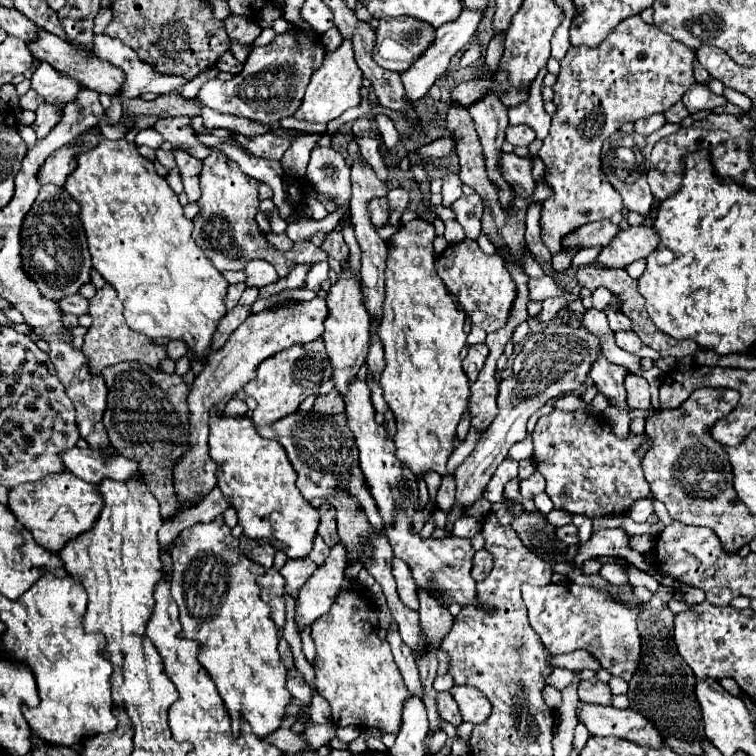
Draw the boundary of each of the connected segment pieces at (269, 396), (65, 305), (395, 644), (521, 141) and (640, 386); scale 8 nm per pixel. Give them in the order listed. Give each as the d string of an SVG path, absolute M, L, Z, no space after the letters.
M315 339L309 345L293 345L277 353L275 357L261 361L261 365L257 365L255 379L243 387L245 395L257 401L257 409L251 411L253 425L255 427L273 425L275 421L295 413L299 403L309 395L317 395L319 387L325 381L329 381L329 377L331 377L331 365L323 347L323 339Z
M69 295L69 297L63 297L59 301L59 309L65 311L65 313L73 313L73 315L85 315L87 313L87 307L89 307L89 301L81 295Z
M391 631L391 633L387 635L387 641L389 641L391 649L393 649L395 663L397 663L399 671L401 671L401 675L403 675L403 679L405 679L407 689L409 689L413 695L419 695L419 697L421 697L421 695L425 693L425 689L423 689L423 685L421 685L421 681L419 681L419 671L417 671L417 665L415 665L415 655L413 655L413 651L401 641L399 631Z
M515 125L515 127L507 127L507 137L505 137L511 145L519 145L519 147L529 147L535 141L535 131L529 125Z
M627 375L625 377L625 391L627 391L627 401L635 409L647 409L649 407L649 383L645 377L639 375Z

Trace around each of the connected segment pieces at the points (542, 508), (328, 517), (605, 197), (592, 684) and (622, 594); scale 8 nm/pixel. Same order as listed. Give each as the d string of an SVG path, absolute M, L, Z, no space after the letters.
M542 492L535 496L533 500L536 508L544 515L547 515L554 508L551 499L545 492Z
M321 503L319 507L321 513L321 523L319 523L319 535L325 539L325 543L331 543L335 539L337 533L337 525L335 525L335 517L333 517L333 507L327 503Z
M639 15L623 19L599 47L571 47L561 61L561 73L553 85L557 113L551 119L551 131L543 139L539 157L545 163L545 183L551 187L553 195L543 201L541 209L541 239L551 255L559 253L561 239L577 229L579 225L591 221L611 219L617 211L623 209L621 195L611 187L601 169L601 145L609 139L623 123L635 123L639 117L649 117L655 113L665 113L671 105L681 101L683 93L695 83L693 61L697 59L695 51L681 41L675 41L655 25L647 25Z
M581 681L579 683L579 699L585 703L611 705L611 691L607 683L601 681Z
M577 567L575 571L571 571L569 581L579 583L579 585L593 585L593 587L605 587L609 589L609 593L625 603L637 605L641 609L641 621L639 621L639 629L641 629L641 643L643 643L643 655L641 655L641 665L637 669L637 673L633 675L633 681L629 681L629 701L631 701L631 709L639 711L641 715L649 717L649 721L653 721L653 725L657 725L657 729L661 729L661 735L665 737L665 743L677 753L677 755L687 755L687 753L695 753L695 755L703 755L701 751L701 739L705 737L703 729L701 729L701 711L699 711L699 703L695 699L693 693L693 685L695 685L695 677L693 671L689 669L689 665L685 665L683 657L677 653L677 647L673 645L673 613L667 609L669 599L673 599L675 589L671 585L659 585L657 593L651 597L651 601L647 605L641 605L629 587L613 587L607 581L603 581L599 575L583 575L581 569Z

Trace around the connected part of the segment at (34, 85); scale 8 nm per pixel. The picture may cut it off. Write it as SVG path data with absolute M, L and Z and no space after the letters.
M41 63L31 75L31 89L39 93L47 103L53 103L57 99L69 103L79 91L79 87L81 85L77 81L57 73L55 69L51 69L49 63Z

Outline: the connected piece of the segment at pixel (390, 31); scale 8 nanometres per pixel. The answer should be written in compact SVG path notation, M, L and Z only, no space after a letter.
M383 17L377 21L375 27L375 47L373 47L373 59L377 65L381 65L383 69L389 71L405 71L409 69L409 65L425 51L425 45L429 45L429 41L433 41L433 31L429 29L429 25L425 25L423 21L415 21L413 17Z

